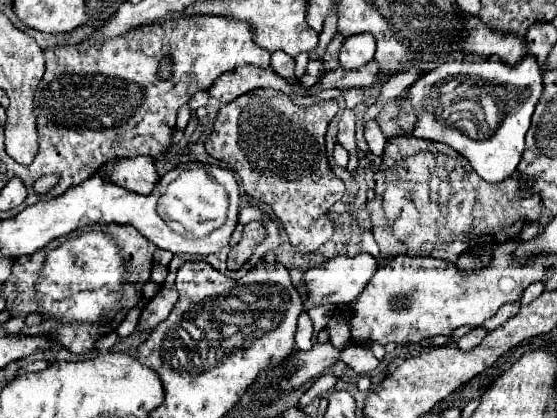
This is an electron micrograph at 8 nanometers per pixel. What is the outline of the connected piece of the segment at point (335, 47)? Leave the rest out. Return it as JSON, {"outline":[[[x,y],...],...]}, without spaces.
{"outline":[[[337,32],[337,34],[333,36],[331,44],[327,46],[327,52],[325,52],[323,58],[321,58],[321,62],[323,62],[321,70],[323,70],[323,72],[333,72],[333,70],[337,70],[337,68],[341,66],[341,64],[339,64],[339,50],[341,50],[341,46],[343,46],[345,40],[347,40],[347,38],[345,38],[341,32]]]}

